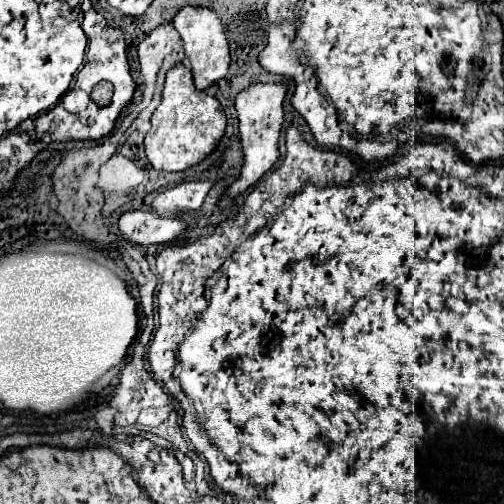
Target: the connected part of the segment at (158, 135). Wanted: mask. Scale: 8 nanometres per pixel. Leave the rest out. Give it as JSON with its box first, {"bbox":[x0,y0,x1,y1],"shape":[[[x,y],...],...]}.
{"bbox":[144,63,226,171],"shape":[[[176,63],[166,73],[162,101],[152,113],[152,129],[144,137],[146,157],[154,169],[162,171],[188,169],[190,165],[202,161],[208,153],[216,149],[216,143],[224,135],[224,127],[226,117],[218,99],[214,99],[206,91],[196,89],[192,73],[182,63]]]}

